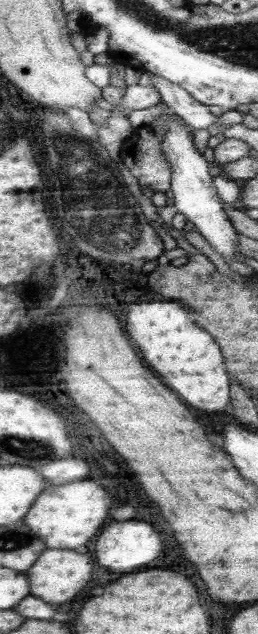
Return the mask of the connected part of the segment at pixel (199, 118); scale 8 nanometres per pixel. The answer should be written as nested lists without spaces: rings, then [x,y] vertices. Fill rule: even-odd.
[[[146,72],[152,80],[152,85],[161,93],[161,100],[168,108],[174,111],[176,116],[183,118],[189,126],[197,130],[209,128],[218,120],[218,116],[209,111],[206,104],[197,102],[184,88],[167,80],[163,76]]]

